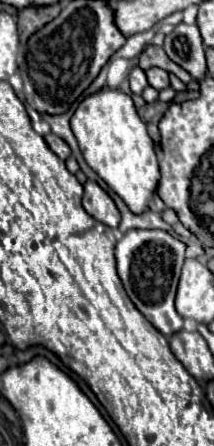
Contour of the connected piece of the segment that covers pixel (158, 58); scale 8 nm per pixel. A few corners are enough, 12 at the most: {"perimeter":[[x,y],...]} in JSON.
{"perimeter":[[147,46],[139,56],[143,70],[151,66],[177,74],[185,84],[191,74],[159,46]]}

